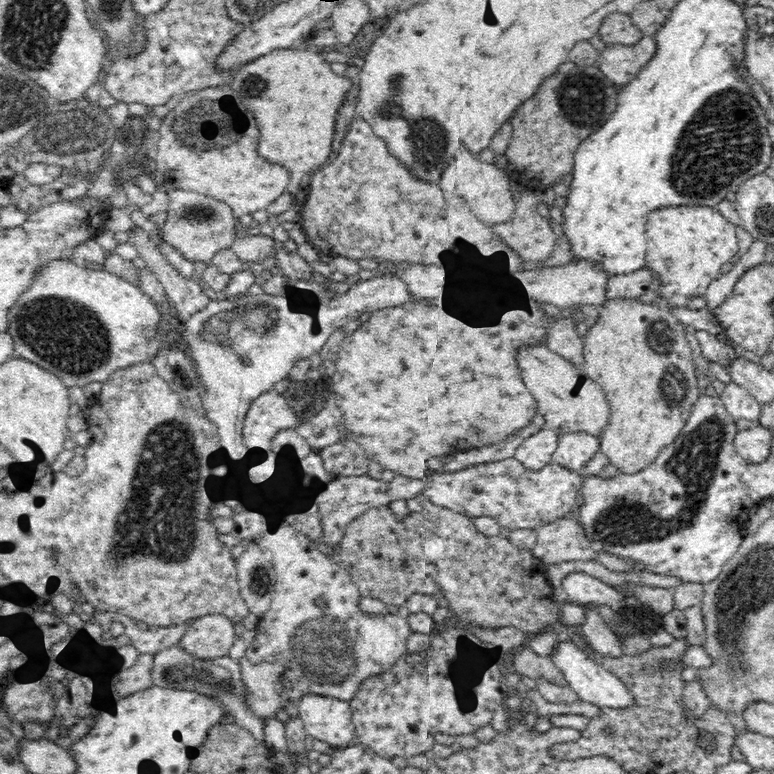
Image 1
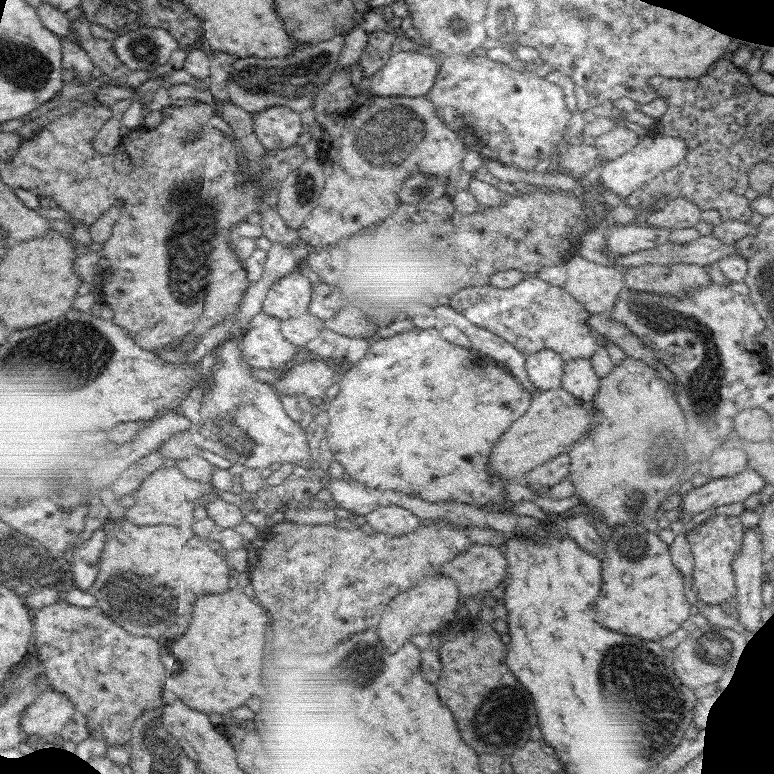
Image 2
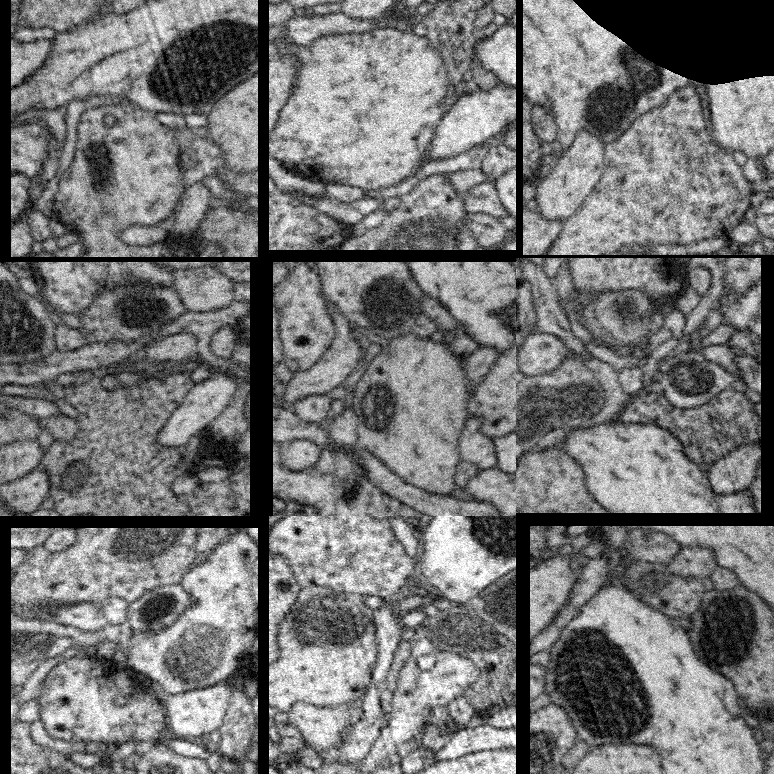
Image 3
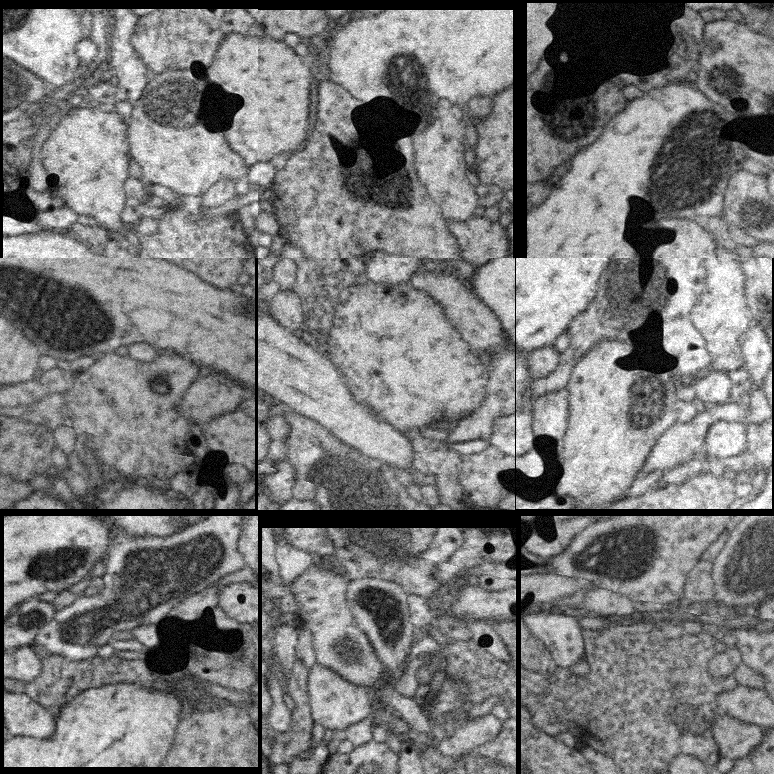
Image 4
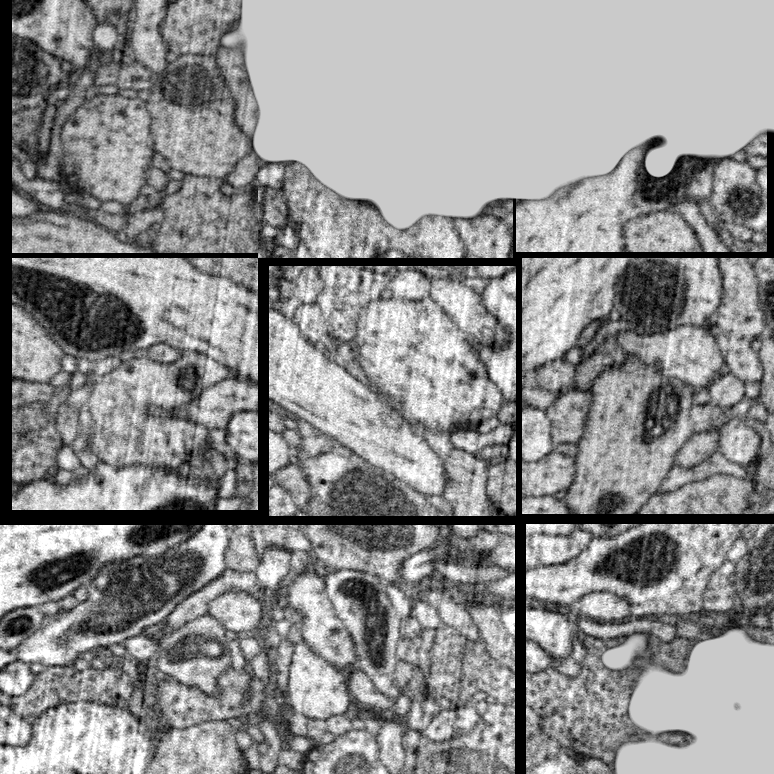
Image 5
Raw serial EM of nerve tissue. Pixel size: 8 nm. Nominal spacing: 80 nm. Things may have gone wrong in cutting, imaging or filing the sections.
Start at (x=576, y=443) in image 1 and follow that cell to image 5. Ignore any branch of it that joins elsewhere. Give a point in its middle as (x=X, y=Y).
(x=568, y=418)

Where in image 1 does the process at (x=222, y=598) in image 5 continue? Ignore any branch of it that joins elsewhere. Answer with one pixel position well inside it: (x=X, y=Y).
(x=209, y=637)

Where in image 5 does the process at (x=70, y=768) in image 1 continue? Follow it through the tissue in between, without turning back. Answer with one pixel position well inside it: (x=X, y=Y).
(x=4, y=729)

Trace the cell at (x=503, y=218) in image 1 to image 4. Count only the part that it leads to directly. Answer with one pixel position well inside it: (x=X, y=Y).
(x=442, y=168)

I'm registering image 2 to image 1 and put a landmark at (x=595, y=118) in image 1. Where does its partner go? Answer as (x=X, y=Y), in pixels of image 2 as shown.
(x=521, y=700)

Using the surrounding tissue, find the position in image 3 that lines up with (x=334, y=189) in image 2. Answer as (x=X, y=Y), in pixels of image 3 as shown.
(x=240, y=588)

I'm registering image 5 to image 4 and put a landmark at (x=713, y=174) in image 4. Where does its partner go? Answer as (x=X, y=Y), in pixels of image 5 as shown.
(x=705, y=168)

